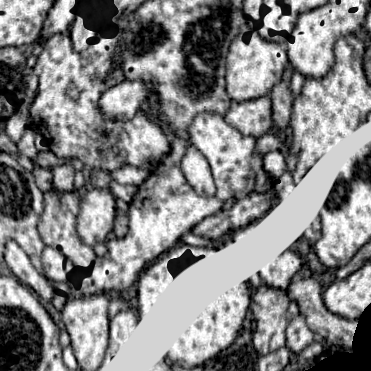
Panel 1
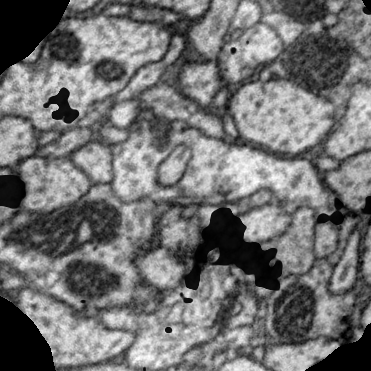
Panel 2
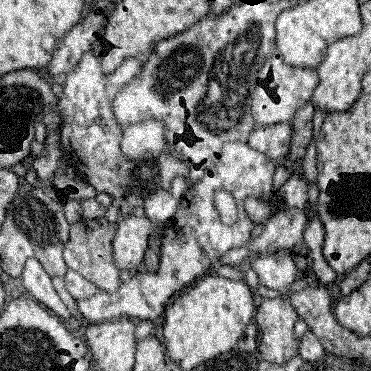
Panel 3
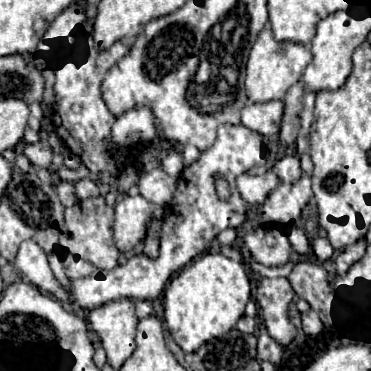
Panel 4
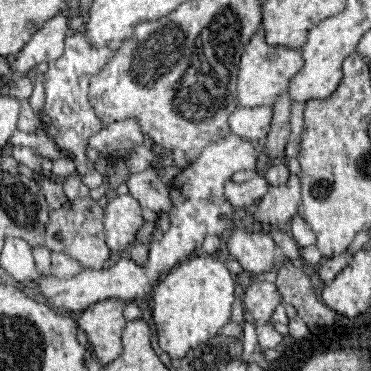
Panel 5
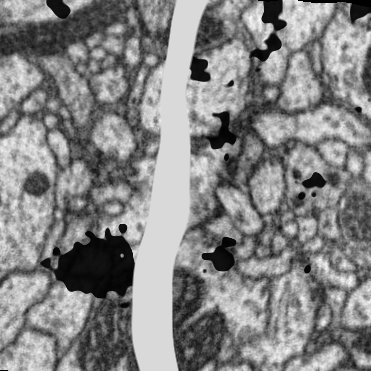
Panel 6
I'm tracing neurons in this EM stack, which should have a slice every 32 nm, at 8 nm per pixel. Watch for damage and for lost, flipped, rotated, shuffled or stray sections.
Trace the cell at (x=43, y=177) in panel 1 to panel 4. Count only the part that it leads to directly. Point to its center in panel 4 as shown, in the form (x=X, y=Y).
(x=66, y=191)

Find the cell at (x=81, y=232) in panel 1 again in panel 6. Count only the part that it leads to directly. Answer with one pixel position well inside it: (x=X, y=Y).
(x=267, y=189)

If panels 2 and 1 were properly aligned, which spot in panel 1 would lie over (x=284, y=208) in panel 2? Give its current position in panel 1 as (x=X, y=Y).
(x=101, y=242)

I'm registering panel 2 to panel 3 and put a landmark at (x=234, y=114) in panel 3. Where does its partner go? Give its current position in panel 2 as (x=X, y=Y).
(x=94, y=208)

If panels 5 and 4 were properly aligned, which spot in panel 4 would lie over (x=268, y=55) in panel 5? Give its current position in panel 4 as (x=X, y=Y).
(x=277, y=50)

